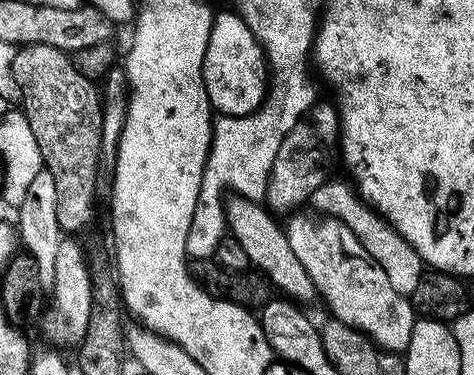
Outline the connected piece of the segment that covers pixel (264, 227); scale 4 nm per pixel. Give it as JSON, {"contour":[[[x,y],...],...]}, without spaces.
{"contour":[[[234,197],[227,206],[227,230],[232,238],[243,244],[247,251],[250,267],[256,268],[264,274],[266,279],[274,287],[277,286],[282,295],[296,300],[298,303],[306,304],[315,298],[315,289],[311,276],[299,264],[295,252],[291,252],[291,244],[287,240],[282,223],[261,202],[253,202],[249,198]]]}

